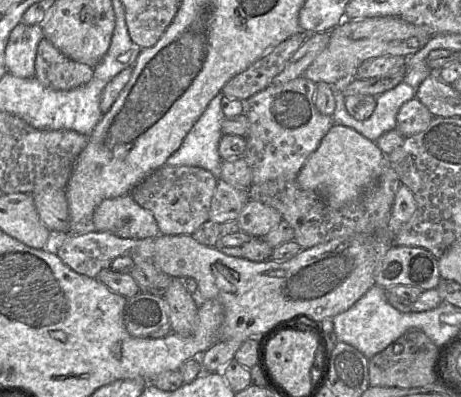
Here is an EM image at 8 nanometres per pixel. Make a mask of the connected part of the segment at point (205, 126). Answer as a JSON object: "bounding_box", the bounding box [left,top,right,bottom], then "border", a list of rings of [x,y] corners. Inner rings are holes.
{"bounding_box":[167,91,225,179],"border":[[[220,91],[209,103],[201,117],[184,138],[181,146],[167,159],[169,166],[196,166],[210,171],[218,179],[222,159],[219,142],[225,118],[221,109],[223,93]]]}

